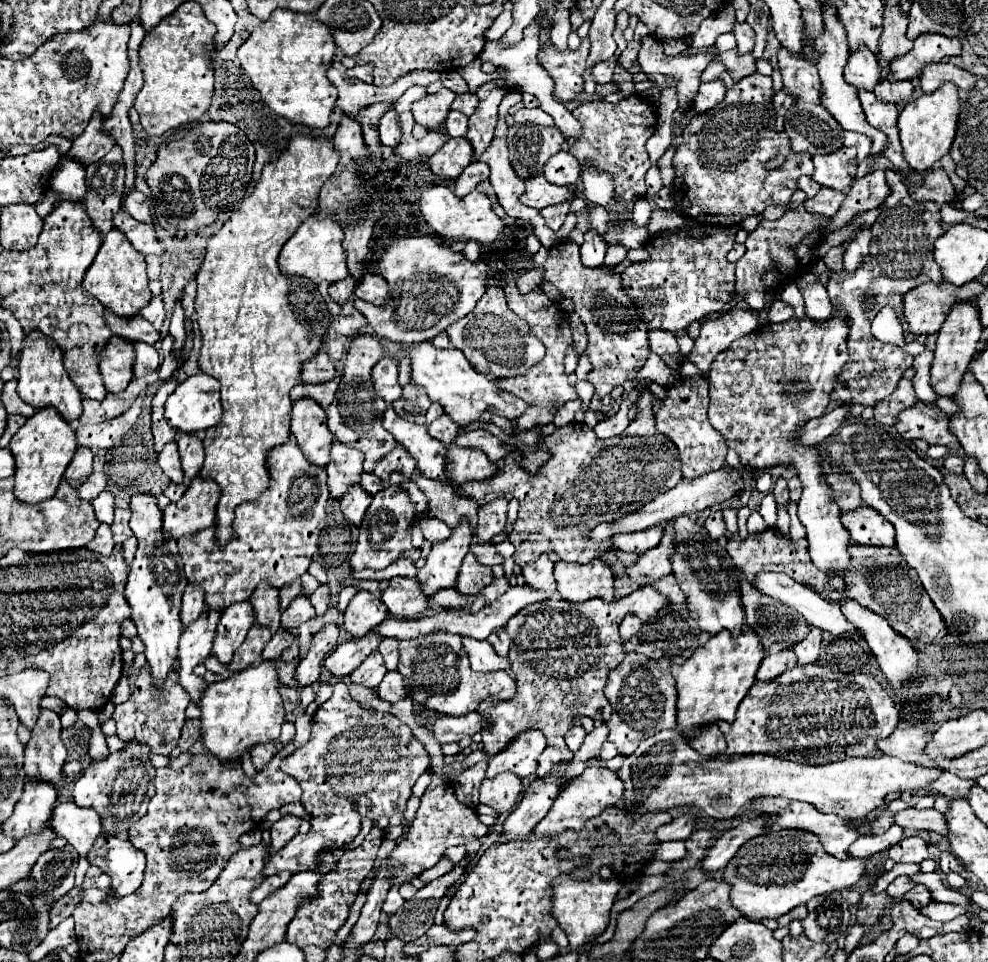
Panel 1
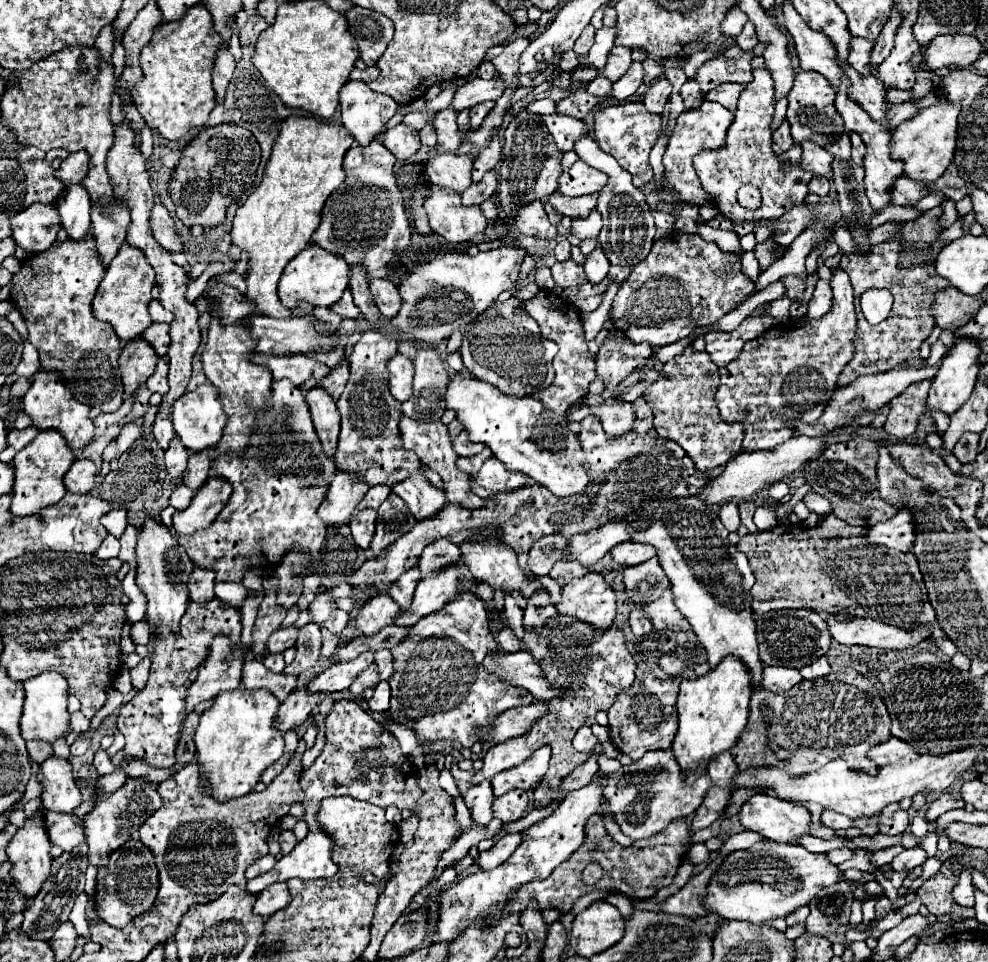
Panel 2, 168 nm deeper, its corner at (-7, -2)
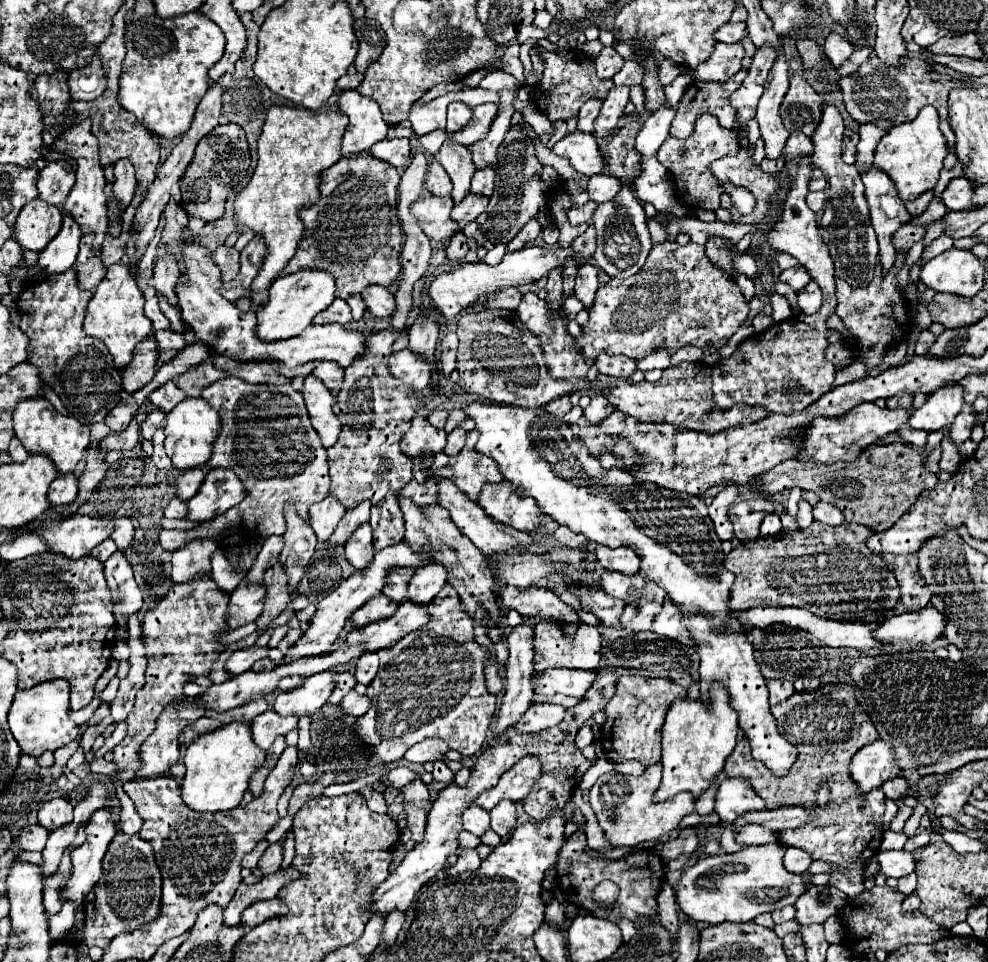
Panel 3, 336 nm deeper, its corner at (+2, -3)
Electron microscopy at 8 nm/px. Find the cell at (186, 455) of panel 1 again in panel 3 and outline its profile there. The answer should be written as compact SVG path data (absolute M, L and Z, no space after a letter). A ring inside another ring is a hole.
M195 468L195 470L183 470L179 474L179 478L175 480L175 494L181 498L181 500L191 500L193 494L197 494L201 482L205 478L205 472L201 468Z

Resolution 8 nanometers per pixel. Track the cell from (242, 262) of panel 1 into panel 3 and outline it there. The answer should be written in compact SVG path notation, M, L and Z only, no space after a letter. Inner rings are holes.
M273 106L267 112L263 132L257 142L257 168L251 182L239 192L233 202L235 226L239 234L251 228L265 240L267 246L259 274L251 284L251 302L255 308L261 308L267 302L271 283L283 272L283 268L295 254L305 230L299 218L299 210L319 200L321 172L331 168L341 158L341 140L345 130L347 116L339 114L339 110L309 112L305 108Z

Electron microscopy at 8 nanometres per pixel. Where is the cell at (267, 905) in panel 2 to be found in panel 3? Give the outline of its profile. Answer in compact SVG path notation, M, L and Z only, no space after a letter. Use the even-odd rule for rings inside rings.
M271 898L271 900L253 902L251 906L247 906L247 908L243 910L241 920L243 920L247 926L253 928L253 926L265 922L267 918L283 916L283 914L287 914L287 904L285 904L281 898Z

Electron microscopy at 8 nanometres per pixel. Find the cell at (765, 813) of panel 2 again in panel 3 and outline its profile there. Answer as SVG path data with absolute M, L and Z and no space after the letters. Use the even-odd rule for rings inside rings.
M739 778L723 780L719 784L719 794L715 802L715 812L725 824L733 824L737 818L751 810L767 810L763 798L751 790L747 780Z

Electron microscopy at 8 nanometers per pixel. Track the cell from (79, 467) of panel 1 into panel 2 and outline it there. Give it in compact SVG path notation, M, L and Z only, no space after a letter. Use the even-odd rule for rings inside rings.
M76 459L64 475L64 487L72 493L90 493L96 485L96 467L90 459Z

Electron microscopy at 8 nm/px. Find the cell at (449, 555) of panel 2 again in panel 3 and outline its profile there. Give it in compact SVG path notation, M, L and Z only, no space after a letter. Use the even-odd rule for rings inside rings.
M439 562L423 564L415 570L415 576L409 582L407 598L411 598L411 602L427 604L443 588L445 580L447 580L447 570L443 564Z

